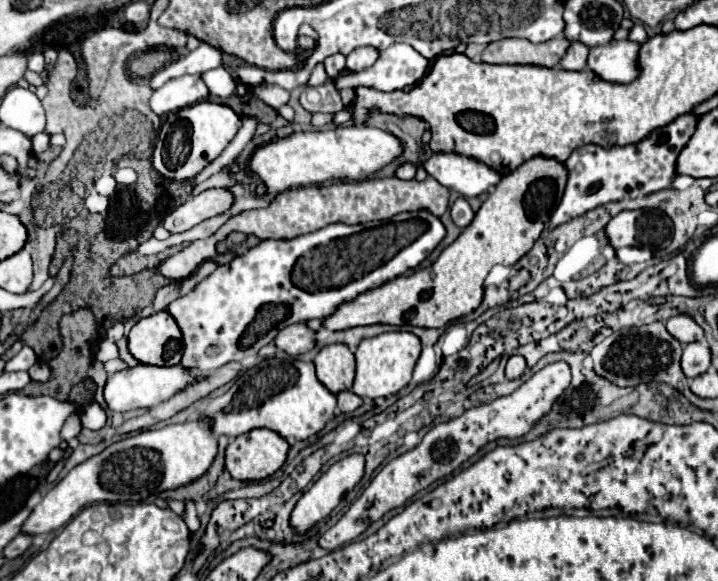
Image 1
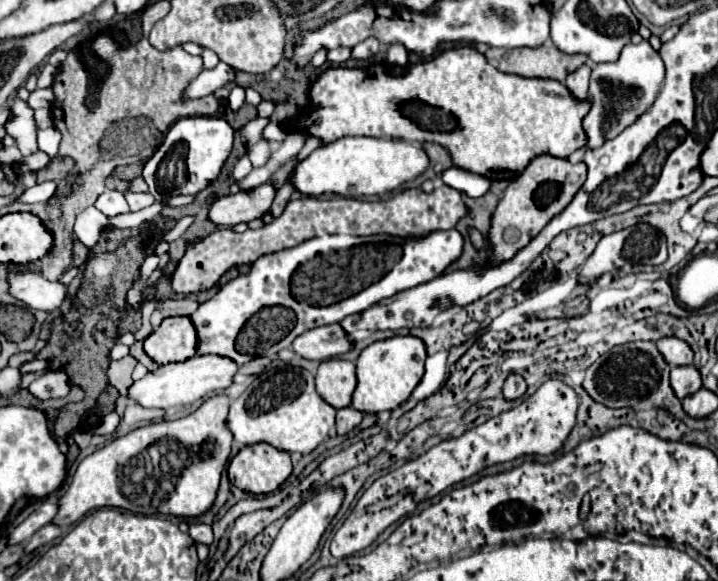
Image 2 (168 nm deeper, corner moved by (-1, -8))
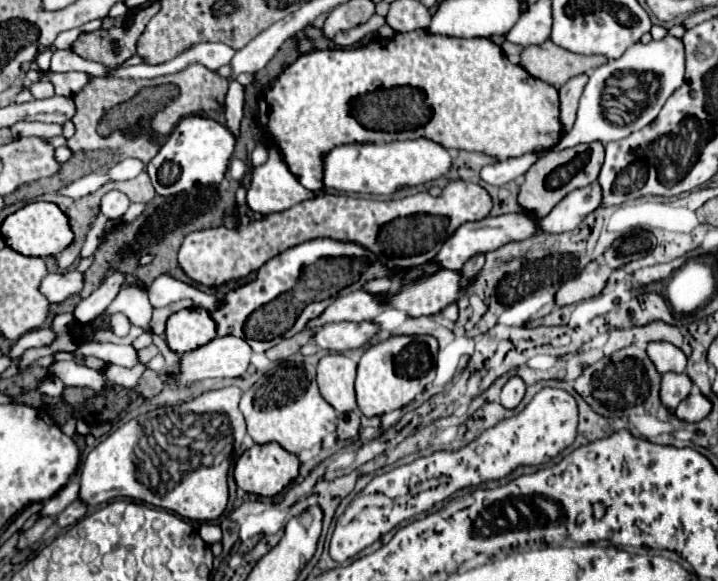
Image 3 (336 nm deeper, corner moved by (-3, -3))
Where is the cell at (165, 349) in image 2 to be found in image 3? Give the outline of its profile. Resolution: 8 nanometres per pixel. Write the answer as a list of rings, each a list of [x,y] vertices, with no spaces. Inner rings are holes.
[[[189,307],[173,313],[167,321],[167,343],[177,353],[193,351],[215,339],[215,321],[203,307]]]

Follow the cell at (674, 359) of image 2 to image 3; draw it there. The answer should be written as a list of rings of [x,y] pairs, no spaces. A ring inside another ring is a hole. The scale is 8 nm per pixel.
[[[653,341],[647,345],[647,355],[649,359],[655,363],[655,369],[663,375],[663,373],[683,373],[685,365],[687,365],[687,357],[683,355],[681,349],[677,349],[671,343],[663,343],[663,341]]]

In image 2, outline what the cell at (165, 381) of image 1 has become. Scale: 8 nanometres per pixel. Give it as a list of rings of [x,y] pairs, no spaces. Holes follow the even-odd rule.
[[[205,354],[205,356],[193,356],[185,362],[175,362],[175,364],[165,364],[159,366],[157,370],[149,372],[145,378],[135,380],[129,386],[127,398],[137,402],[143,408],[171,408],[171,406],[183,406],[183,404],[193,404],[199,398],[223,390],[231,384],[233,376],[237,372],[237,364],[229,358]]]

